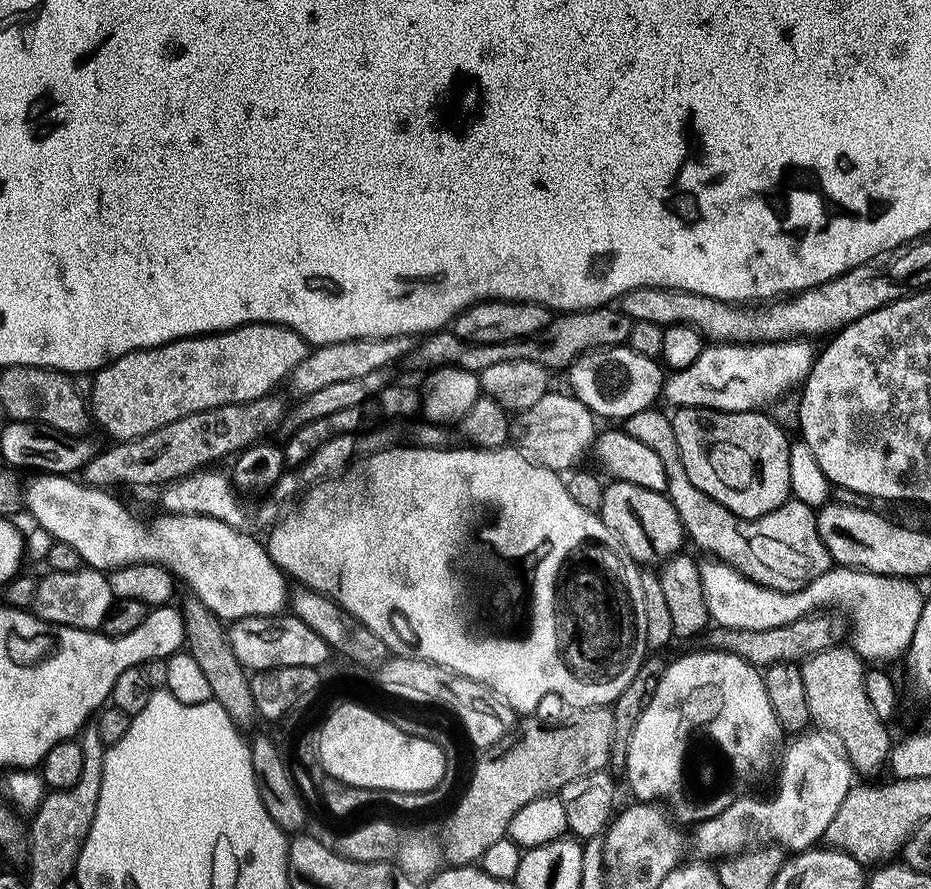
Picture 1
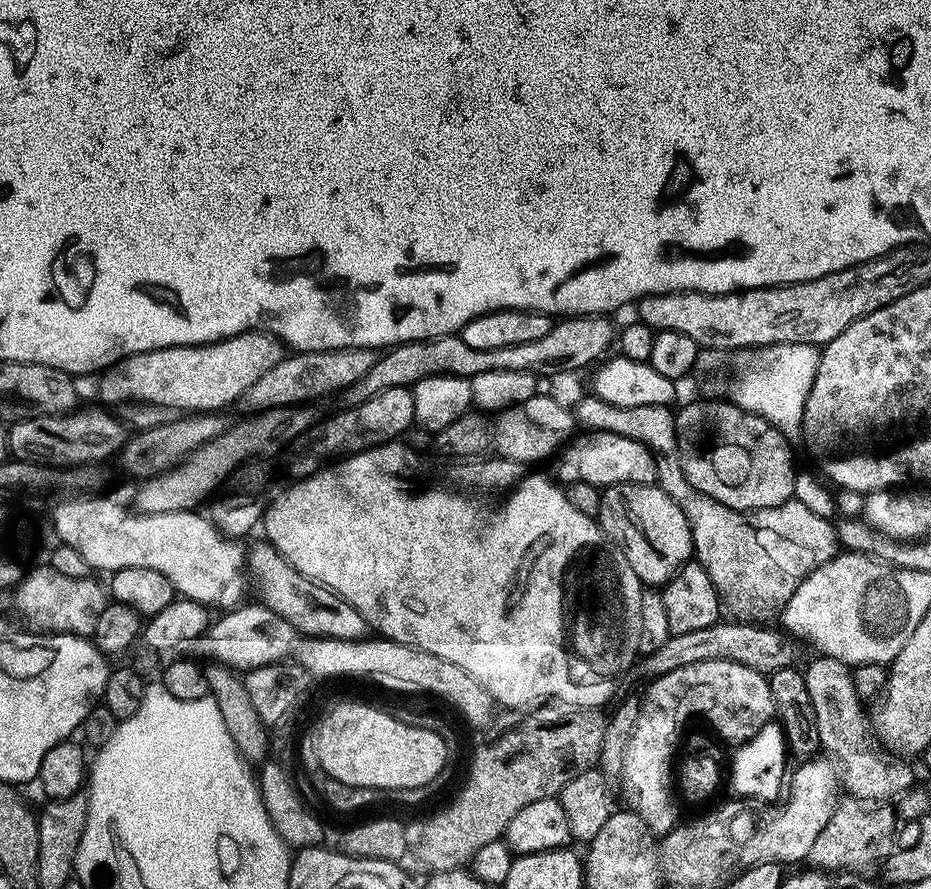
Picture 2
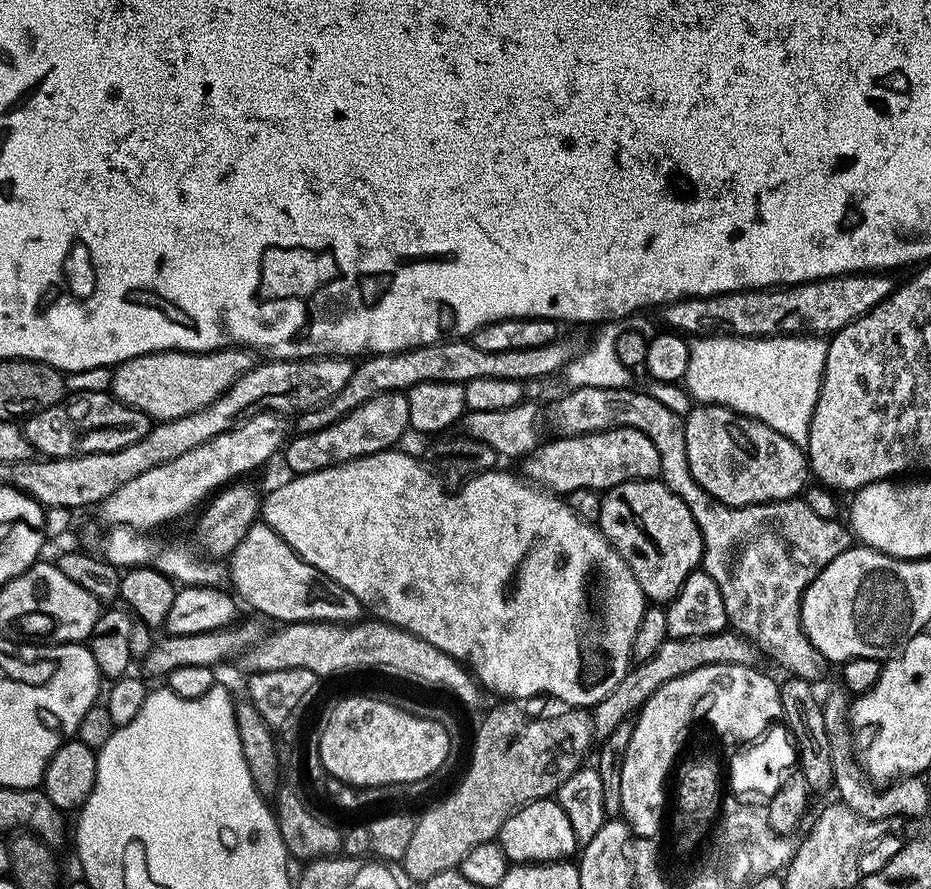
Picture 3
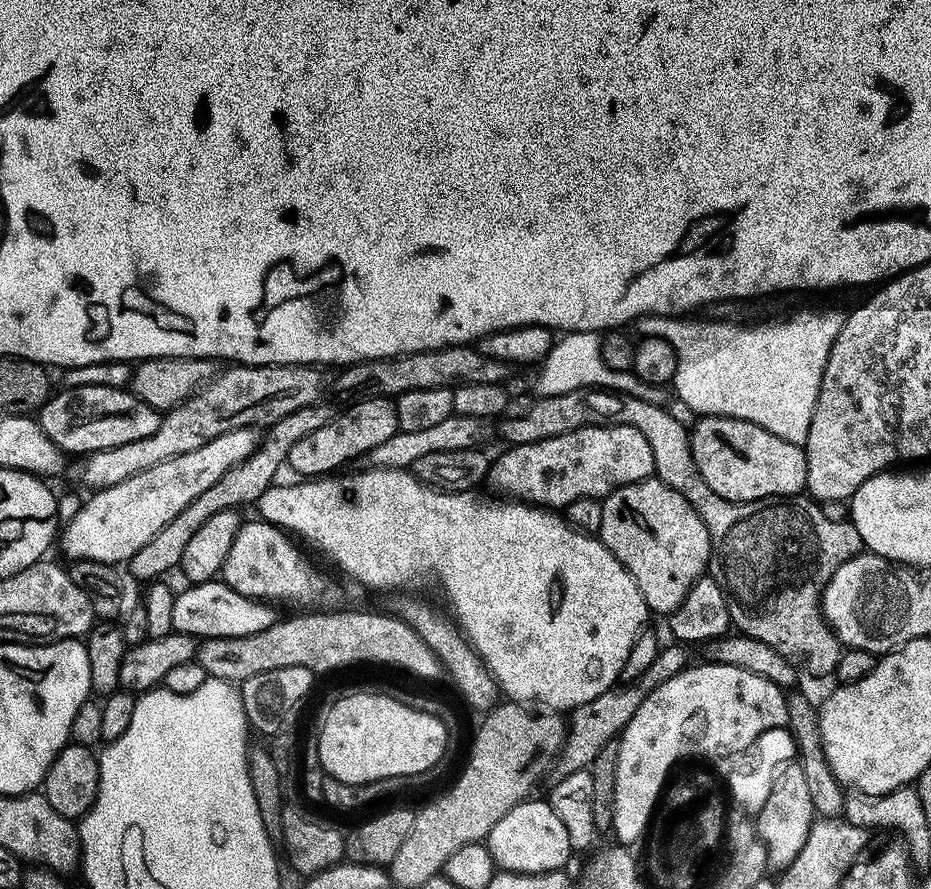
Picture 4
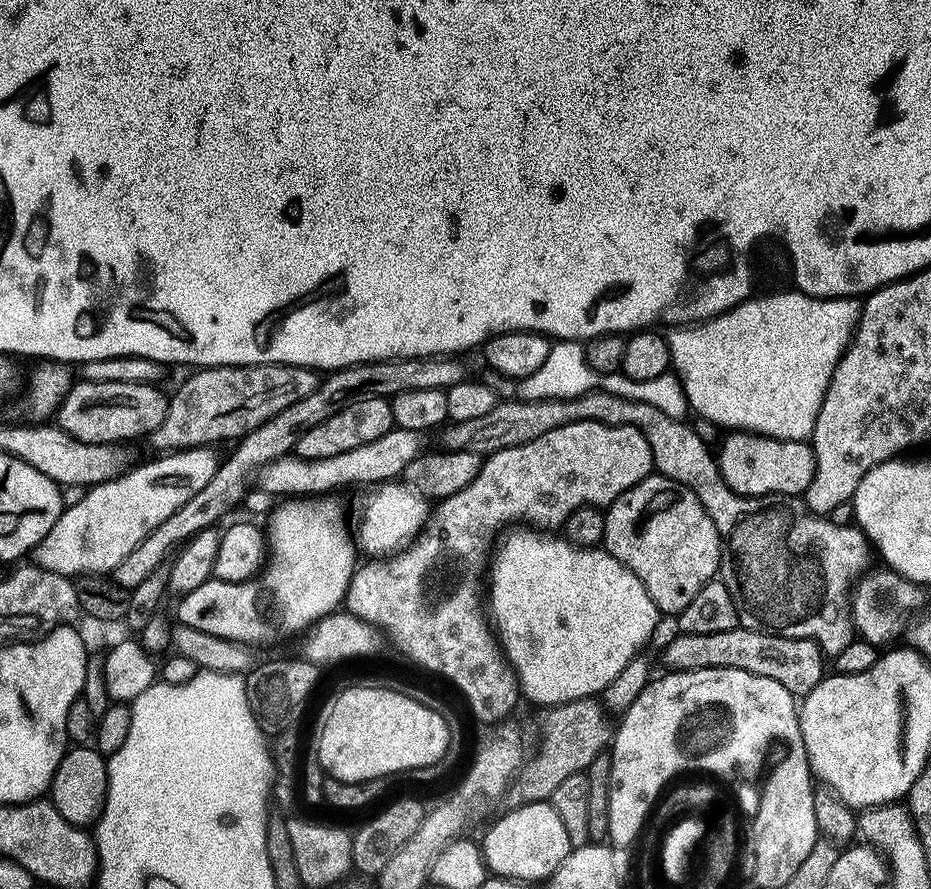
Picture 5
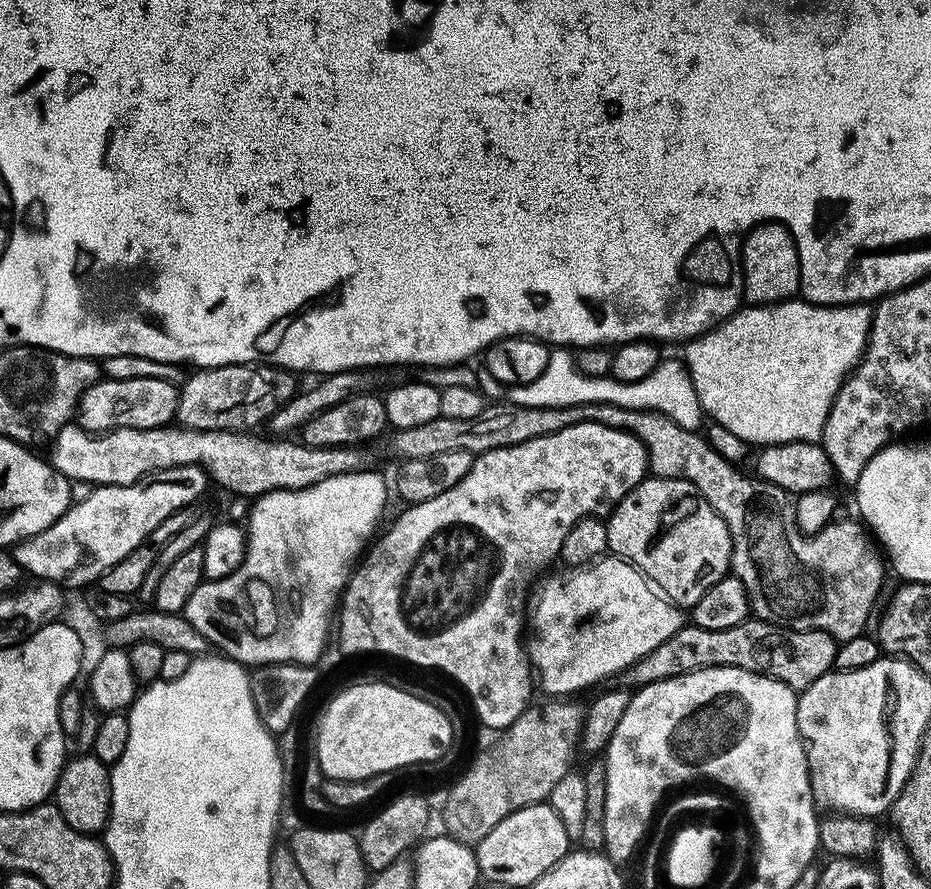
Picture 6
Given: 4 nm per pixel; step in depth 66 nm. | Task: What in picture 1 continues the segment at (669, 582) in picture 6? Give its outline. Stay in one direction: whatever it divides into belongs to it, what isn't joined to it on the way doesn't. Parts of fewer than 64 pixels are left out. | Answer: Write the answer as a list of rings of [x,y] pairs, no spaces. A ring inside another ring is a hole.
[[[612,480],[602,494],[600,521],[618,538],[633,562],[640,566],[659,566],[677,555],[686,544],[686,533],[678,510],[663,492],[646,490],[625,480]]]

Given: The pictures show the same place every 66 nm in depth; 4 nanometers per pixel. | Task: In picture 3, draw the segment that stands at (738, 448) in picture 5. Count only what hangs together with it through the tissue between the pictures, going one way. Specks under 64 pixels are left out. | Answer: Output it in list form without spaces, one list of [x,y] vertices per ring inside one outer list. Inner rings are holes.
[[[701,404],[693,407],[683,417],[686,434],[686,458],[690,462],[690,474],[718,502],[732,508],[741,508],[751,504],[770,504],[778,500],[790,500],[799,497],[805,491],[810,480],[810,469],[805,449],[790,442],[778,430],[755,420],[753,416],[742,416],[729,408],[719,408],[716,404]]]

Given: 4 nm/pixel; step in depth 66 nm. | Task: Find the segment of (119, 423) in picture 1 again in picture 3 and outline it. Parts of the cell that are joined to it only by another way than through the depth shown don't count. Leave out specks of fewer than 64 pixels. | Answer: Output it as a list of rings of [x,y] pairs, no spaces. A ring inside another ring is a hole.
[[[231,346],[219,352],[151,352],[124,361],[112,373],[111,393],[123,404],[137,408],[153,422],[163,422],[182,418],[194,410],[206,407],[222,395],[236,381],[236,377],[249,372],[254,367],[254,356],[251,351]]]

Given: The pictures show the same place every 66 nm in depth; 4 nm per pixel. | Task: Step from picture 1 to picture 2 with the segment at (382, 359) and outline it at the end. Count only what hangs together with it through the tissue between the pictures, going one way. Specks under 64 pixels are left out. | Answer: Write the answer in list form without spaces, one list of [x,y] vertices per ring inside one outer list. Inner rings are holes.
[[[343,348],[342,350],[334,350],[333,352],[297,352],[293,351],[291,354],[285,355],[284,359],[278,362],[278,366],[274,366],[274,370],[268,370],[262,378],[258,378],[258,382],[254,382],[254,386],[250,386],[250,390],[246,390],[244,395],[240,397],[239,407],[244,407],[248,414],[259,414],[265,412],[268,408],[288,408],[291,404],[310,404],[313,402],[320,402],[323,396],[330,396],[334,392],[336,394],[343,393],[344,389],[351,388],[354,382],[358,382],[370,370],[370,366],[374,366],[374,362],[378,359],[377,353],[370,348]]]

